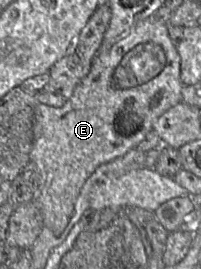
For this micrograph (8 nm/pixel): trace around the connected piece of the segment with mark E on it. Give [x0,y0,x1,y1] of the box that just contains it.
[30,16,183,236]

